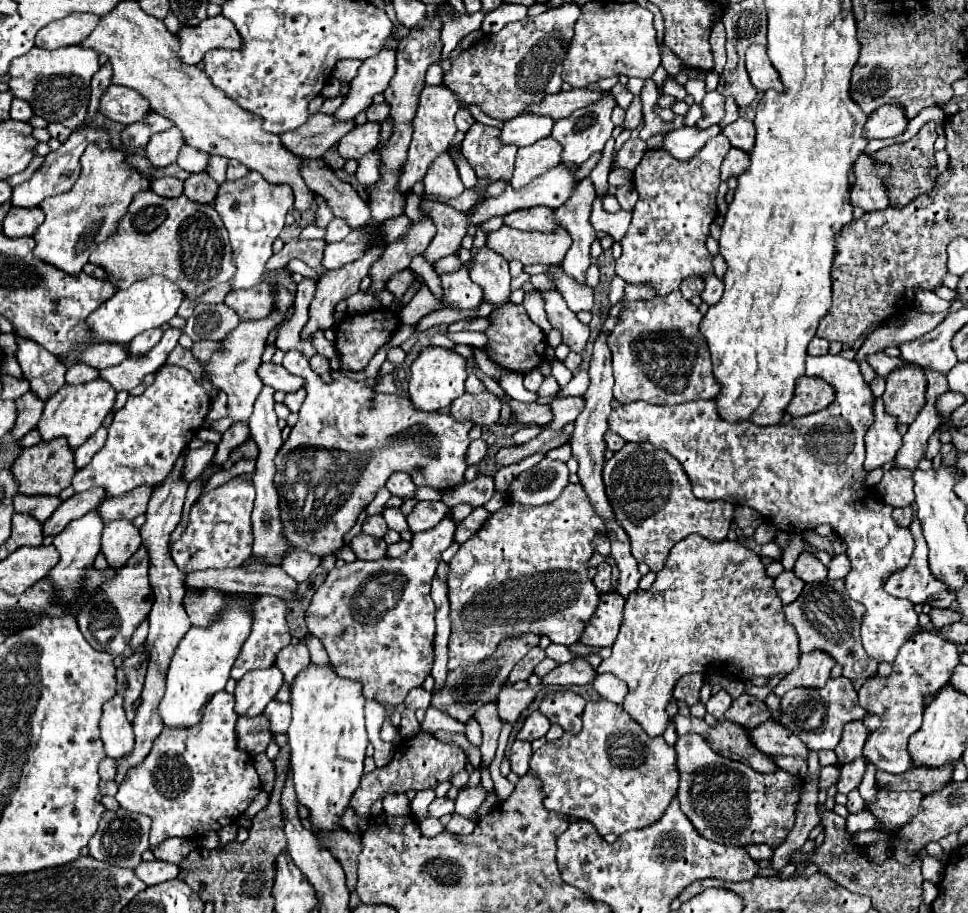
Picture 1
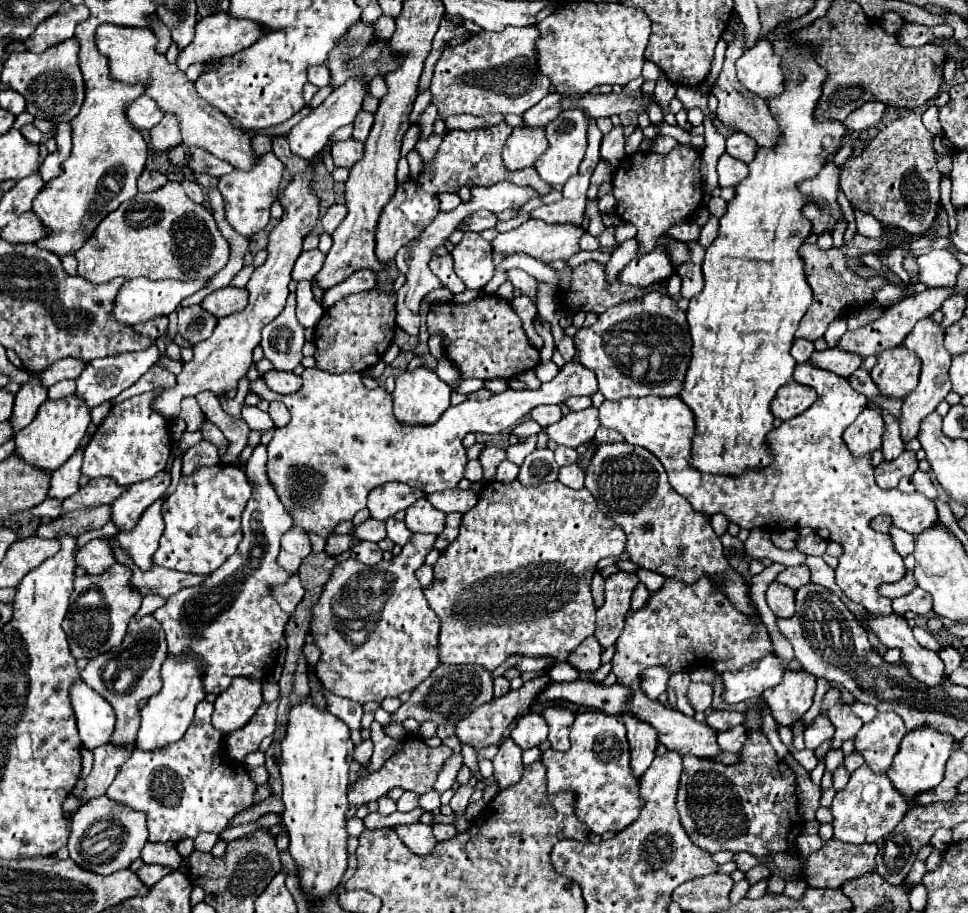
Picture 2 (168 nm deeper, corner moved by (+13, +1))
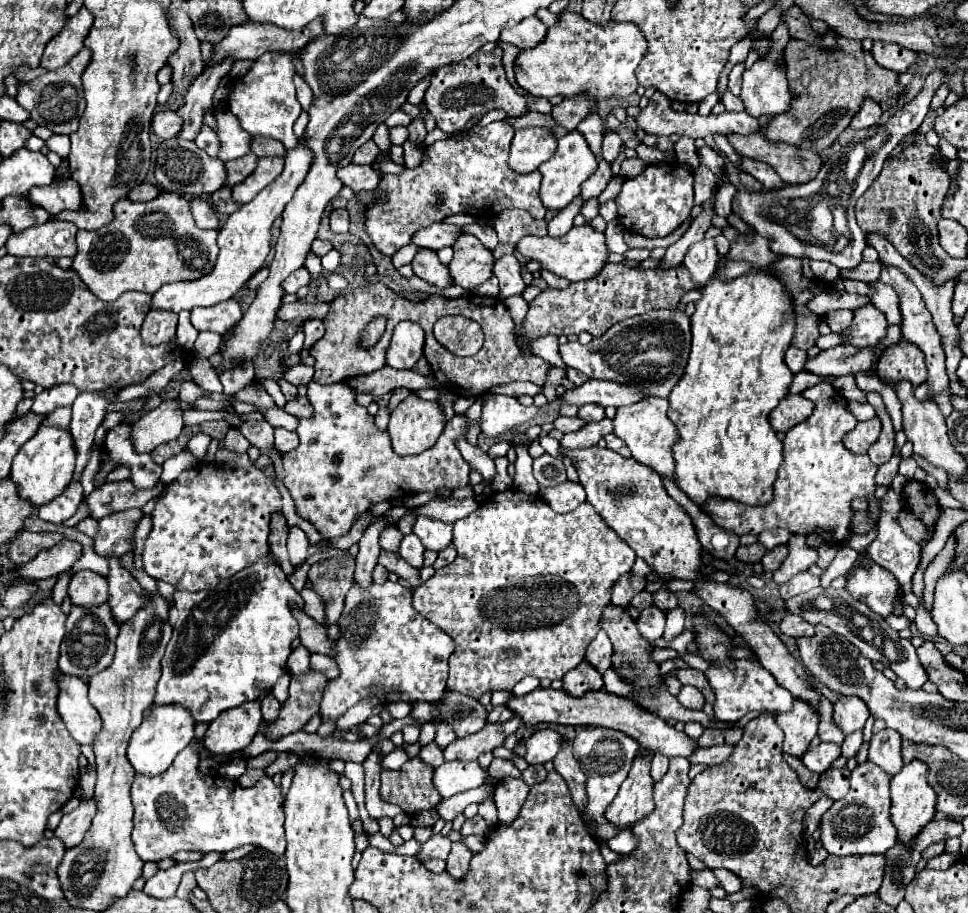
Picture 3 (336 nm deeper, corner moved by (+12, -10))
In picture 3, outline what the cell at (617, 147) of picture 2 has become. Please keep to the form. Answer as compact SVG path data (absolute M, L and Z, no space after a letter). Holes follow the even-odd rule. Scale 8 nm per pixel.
M601 160L597 172L591 178L587 178L583 182L583 186L581 186L581 198L583 198L583 202L587 202L589 198L599 198L599 194L605 190L605 186L607 186L607 182L611 178L613 178L611 166L607 166L607 162Z

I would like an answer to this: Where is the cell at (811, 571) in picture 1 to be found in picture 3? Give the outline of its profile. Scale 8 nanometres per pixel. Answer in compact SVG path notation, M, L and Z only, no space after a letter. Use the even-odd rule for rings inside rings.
M799 572L795 574L789 582L781 584L779 586L779 592L781 592L781 598L787 600L791 596L797 596L797 594L803 594L803 592L809 592L811 588L817 588L819 586L819 578L809 574L809 572Z

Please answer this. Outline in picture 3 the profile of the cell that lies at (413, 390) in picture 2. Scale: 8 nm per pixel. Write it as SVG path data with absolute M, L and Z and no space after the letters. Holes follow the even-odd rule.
M407 396L389 420L391 448L397 456L421 454L431 448L441 436L445 414L437 402L427 402L417 396Z

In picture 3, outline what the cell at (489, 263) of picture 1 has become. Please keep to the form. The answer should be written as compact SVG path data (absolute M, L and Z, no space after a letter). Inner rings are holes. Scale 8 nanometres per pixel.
M461 234L453 244L453 260L449 264L451 278L465 290L473 290L481 282L489 280L493 254L475 236Z

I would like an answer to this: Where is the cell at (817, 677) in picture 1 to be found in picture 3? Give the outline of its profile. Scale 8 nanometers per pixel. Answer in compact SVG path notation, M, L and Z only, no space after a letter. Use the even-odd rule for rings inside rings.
M795 700L793 710L787 714L779 714L775 720L781 726L781 730L785 732L783 752L789 756L795 756L795 758L803 758L811 740L817 736L819 718L815 718L815 714L811 714L811 708L807 706L807 702Z

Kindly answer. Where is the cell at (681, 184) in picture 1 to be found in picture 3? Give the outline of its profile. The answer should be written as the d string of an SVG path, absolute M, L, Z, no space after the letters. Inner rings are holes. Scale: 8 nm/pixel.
M661 162L647 166L639 178L623 182L619 196L615 198L619 208L619 222L629 232L637 232L647 238L665 238L677 230L691 214L693 208L693 172L681 164Z

